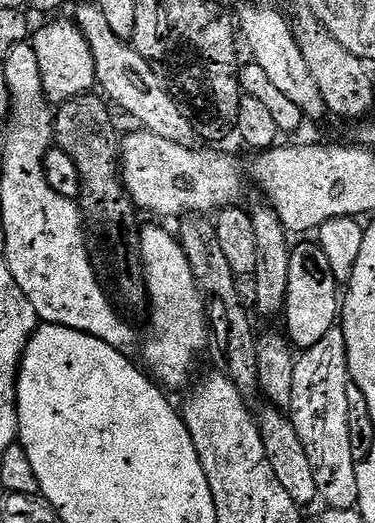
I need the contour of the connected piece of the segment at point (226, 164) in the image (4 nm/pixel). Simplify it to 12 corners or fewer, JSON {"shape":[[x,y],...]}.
{"shape":[[134,128],[120,173],[139,211],[234,208],[246,174],[218,148]]}

